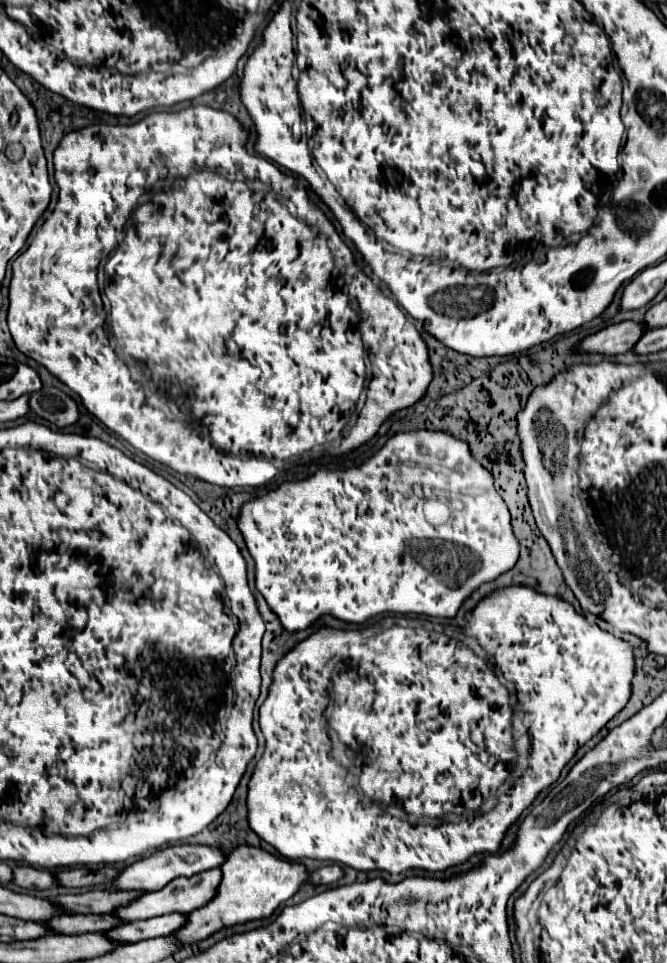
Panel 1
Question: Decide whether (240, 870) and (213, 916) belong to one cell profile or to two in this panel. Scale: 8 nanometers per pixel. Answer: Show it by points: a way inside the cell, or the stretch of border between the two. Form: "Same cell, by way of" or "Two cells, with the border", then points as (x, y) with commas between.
Same cell, by way of (230, 893)

